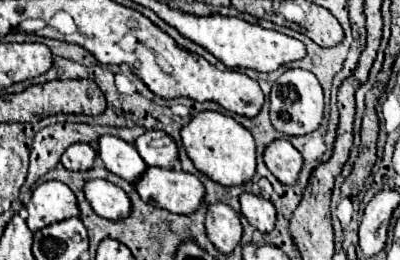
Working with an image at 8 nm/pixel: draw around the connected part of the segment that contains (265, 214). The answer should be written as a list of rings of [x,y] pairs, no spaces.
[[[243,192],[239,196],[241,214],[249,220],[249,224],[259,232],[269,232],[275,226],[275,208],[263,196],[255,196],[251,192]]]

